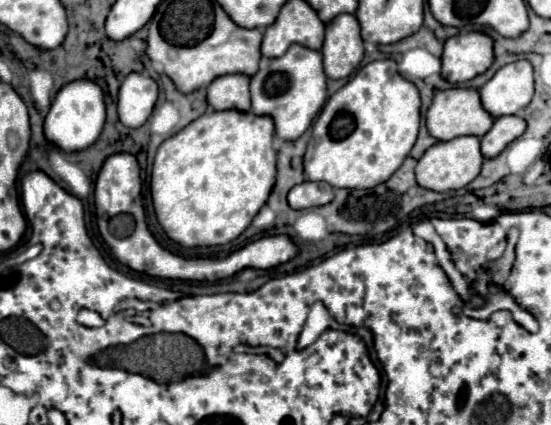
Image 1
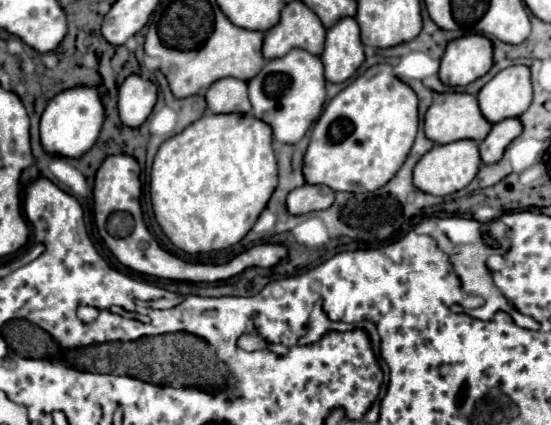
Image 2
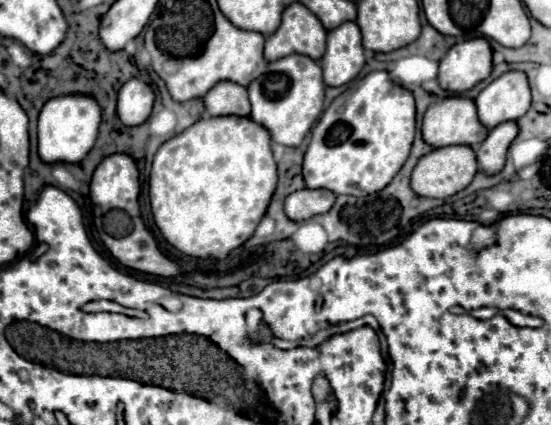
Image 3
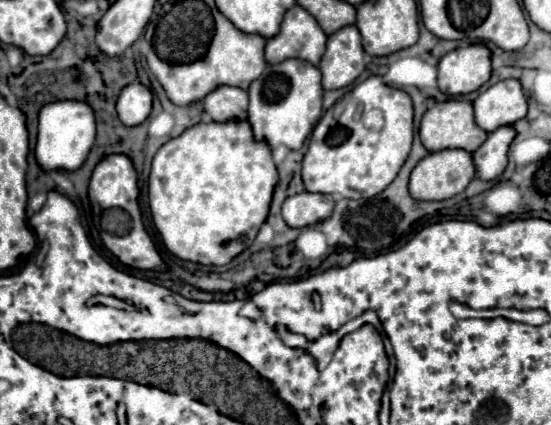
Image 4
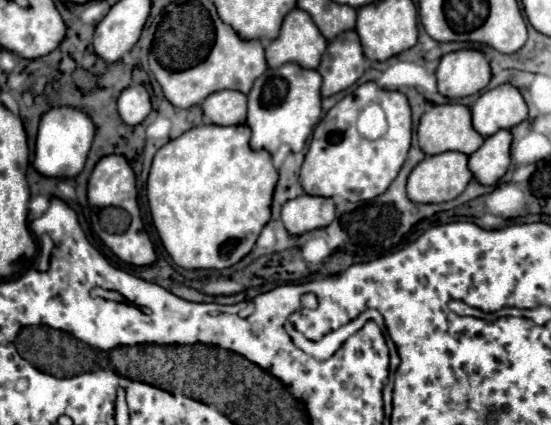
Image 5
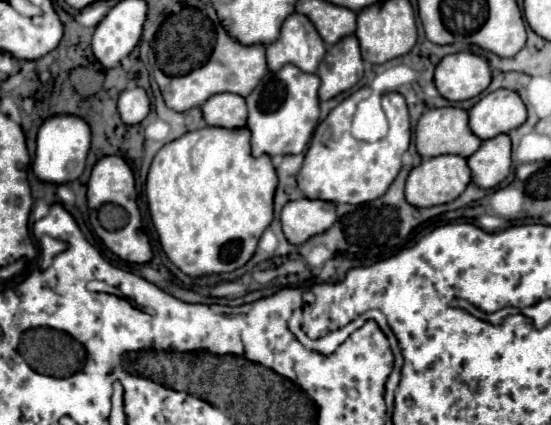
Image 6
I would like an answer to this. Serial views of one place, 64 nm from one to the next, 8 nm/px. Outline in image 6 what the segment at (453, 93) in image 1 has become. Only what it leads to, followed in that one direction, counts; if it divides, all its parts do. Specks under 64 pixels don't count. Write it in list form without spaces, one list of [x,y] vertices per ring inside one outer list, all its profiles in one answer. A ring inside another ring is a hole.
[[[456,106],[430,108],[416,126],[416,150],[422,158],[440,154],[472,156],[482,140],[468,126],[468,112]]]

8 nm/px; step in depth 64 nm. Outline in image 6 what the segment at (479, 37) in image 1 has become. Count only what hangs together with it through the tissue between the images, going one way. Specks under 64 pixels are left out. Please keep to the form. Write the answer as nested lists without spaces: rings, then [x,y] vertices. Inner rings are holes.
[[[472,52],[448,54],[436,66],[434,84],[450,102],[468,100],[488,88],[490,66],[482,56]]]

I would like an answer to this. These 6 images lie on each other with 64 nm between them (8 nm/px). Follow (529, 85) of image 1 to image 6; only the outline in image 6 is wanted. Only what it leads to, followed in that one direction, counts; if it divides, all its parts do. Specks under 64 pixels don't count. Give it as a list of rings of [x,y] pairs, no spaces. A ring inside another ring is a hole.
[[[500,88],[486,94],[470,110],[470,130],[488,140],[500,132],[510,132],[526,122],[526,106],[518,92]]]

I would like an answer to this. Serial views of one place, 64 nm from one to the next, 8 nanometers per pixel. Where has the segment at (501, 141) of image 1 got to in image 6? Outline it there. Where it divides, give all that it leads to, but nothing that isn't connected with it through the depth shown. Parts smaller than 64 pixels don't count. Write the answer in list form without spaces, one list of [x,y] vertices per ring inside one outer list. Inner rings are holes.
[[[498,134],[484,140],[482,146],[468,158],[472,170],[472,182],[480,188],[498,186],[510,172],[510,138],[508,134]]]

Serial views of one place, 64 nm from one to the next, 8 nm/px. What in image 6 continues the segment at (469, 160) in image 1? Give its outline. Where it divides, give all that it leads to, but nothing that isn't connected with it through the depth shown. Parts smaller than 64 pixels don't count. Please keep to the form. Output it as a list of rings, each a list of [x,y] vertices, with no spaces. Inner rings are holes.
[[[442,154],[442,156],[434,156],[434,158],[424,158],[420,162],[420,166],[416,166],[410,172],[410,176],[406,180],[406,200],[418,208],[446,204],[446,202],[452,202],[454,198],[458,198],[464,192],[464,188],[470,184],[470,180],[472,180],[472,176],[470,176],[470,168],[468,168],[464,156]]]

